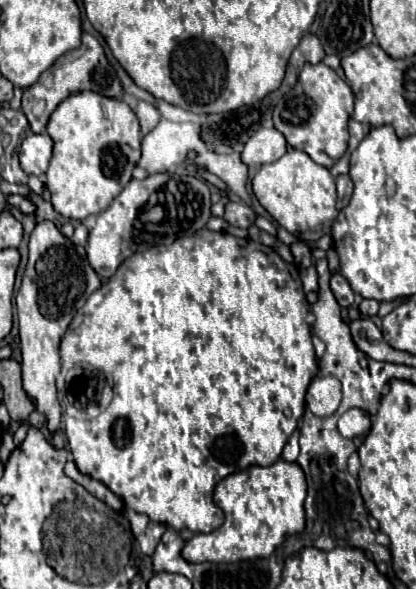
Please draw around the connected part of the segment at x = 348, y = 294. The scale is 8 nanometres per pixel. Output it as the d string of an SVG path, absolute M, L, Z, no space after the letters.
M339 272L331 274L331 290L333 290L333 294L335 294L339 306L349 308L349 306L353 304L355 294L353 294L353 290L349 288L349 282L347 282Z

